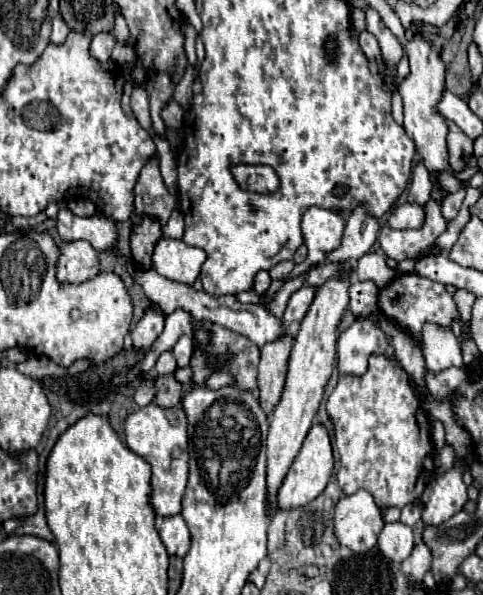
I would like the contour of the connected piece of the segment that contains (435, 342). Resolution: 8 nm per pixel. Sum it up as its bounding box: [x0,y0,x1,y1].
[422,324,464,374]

